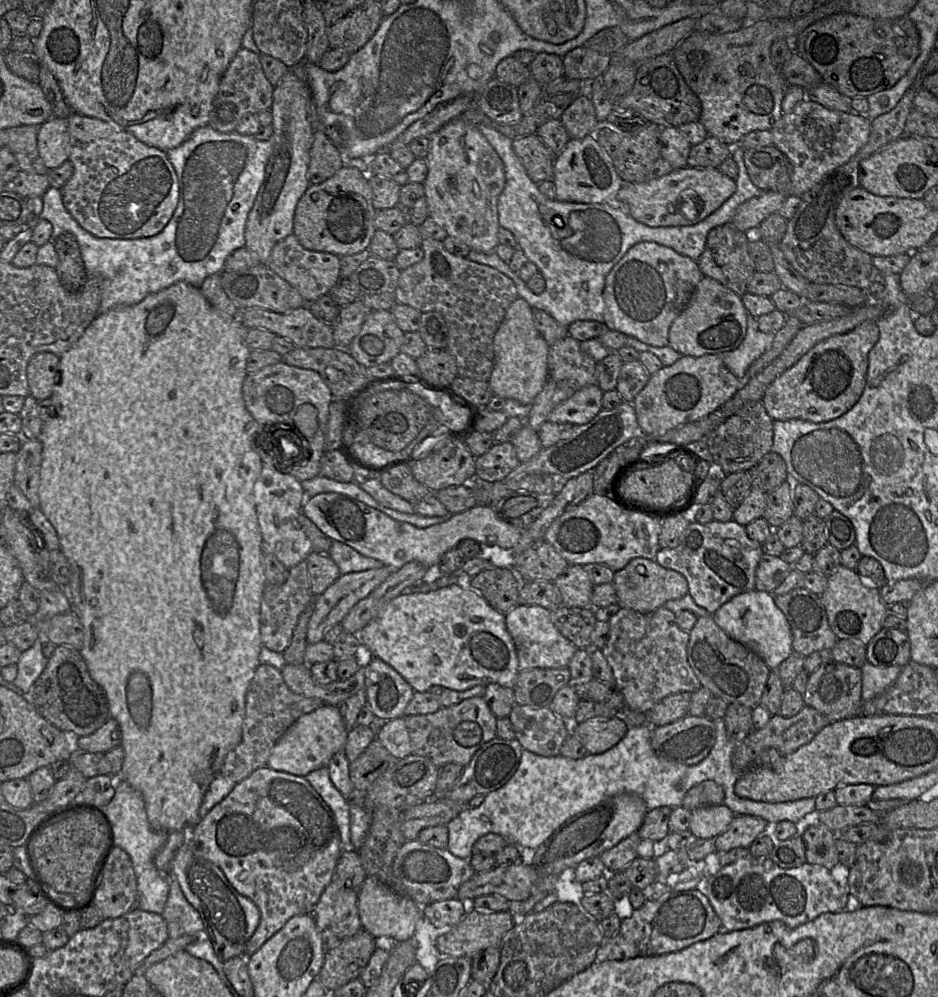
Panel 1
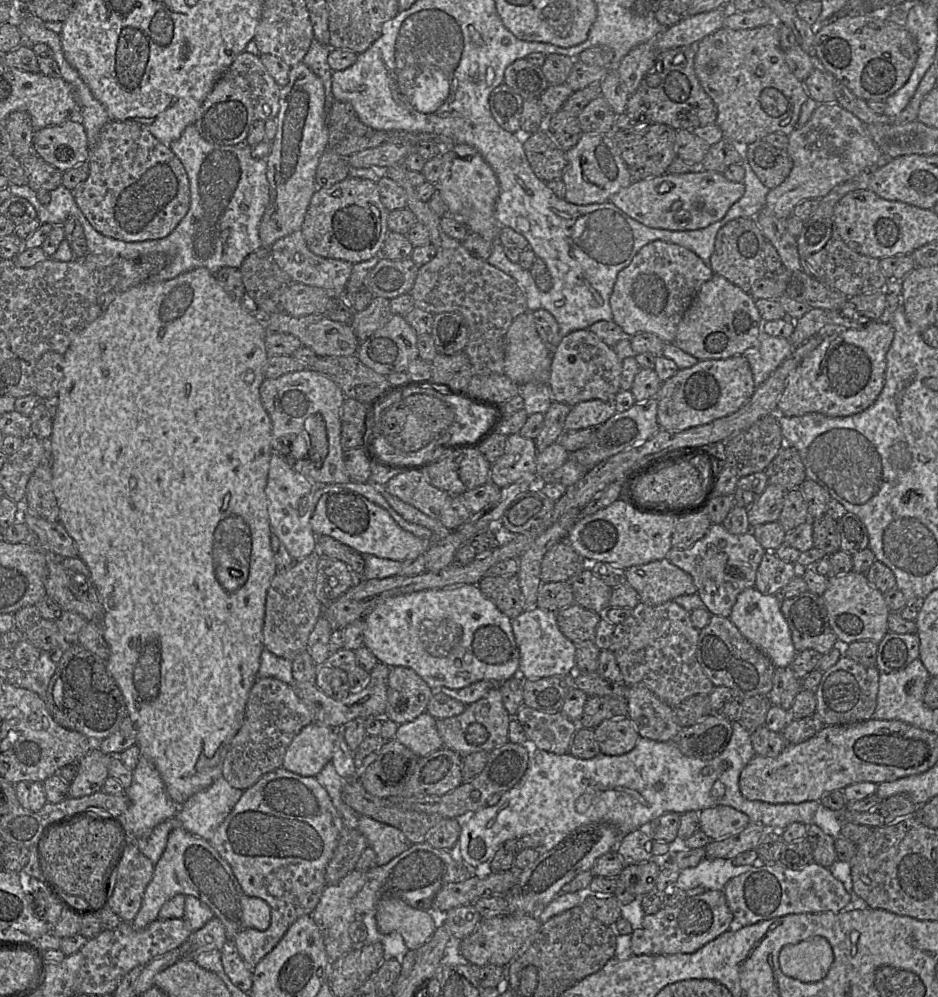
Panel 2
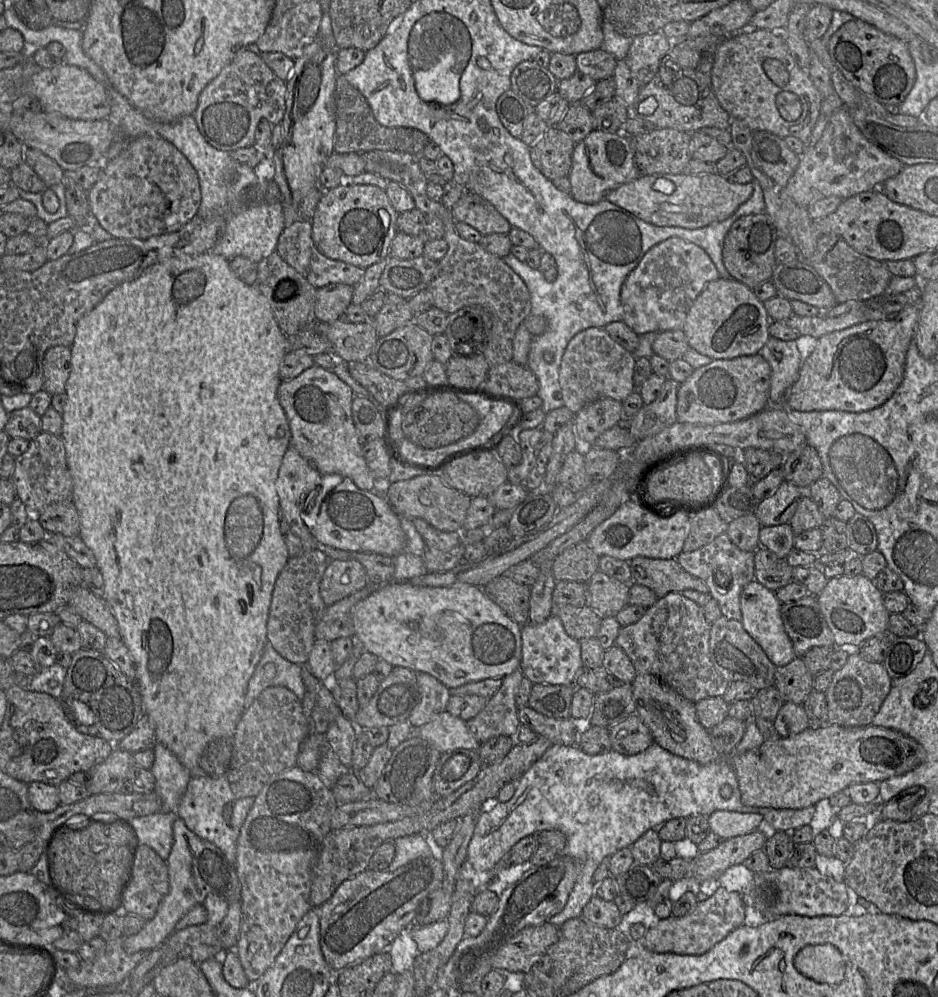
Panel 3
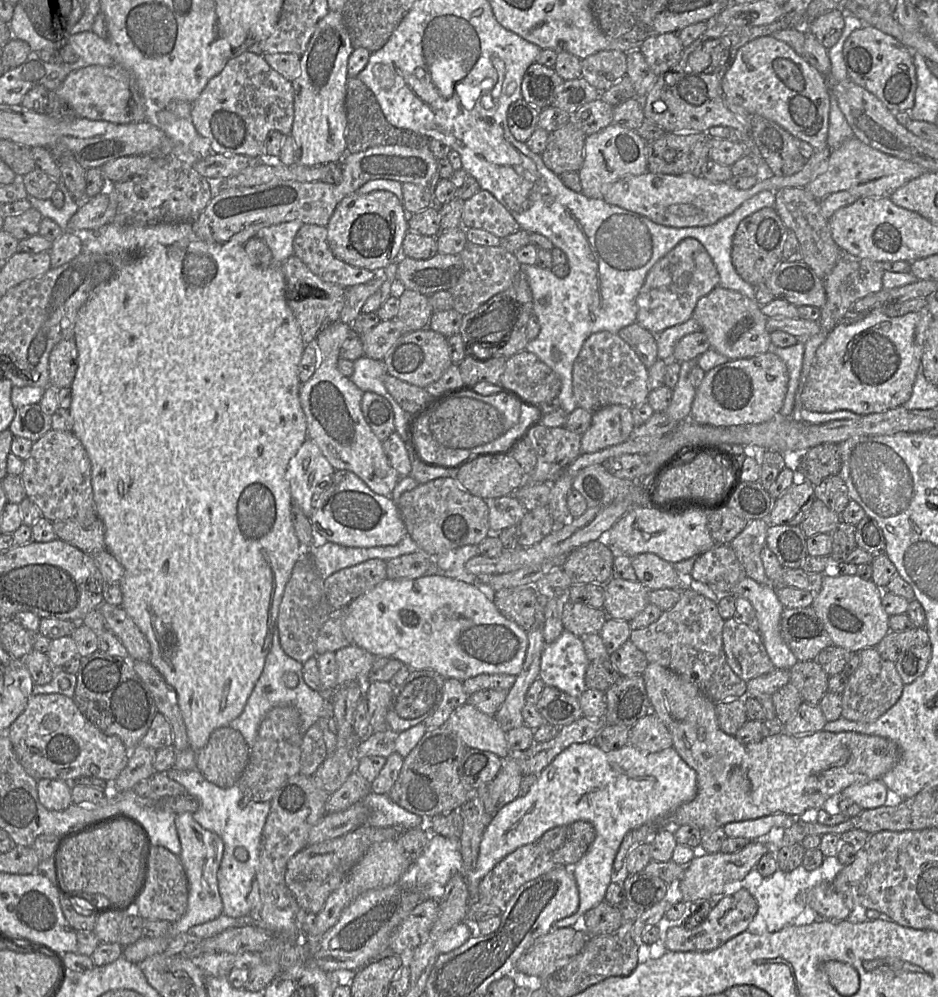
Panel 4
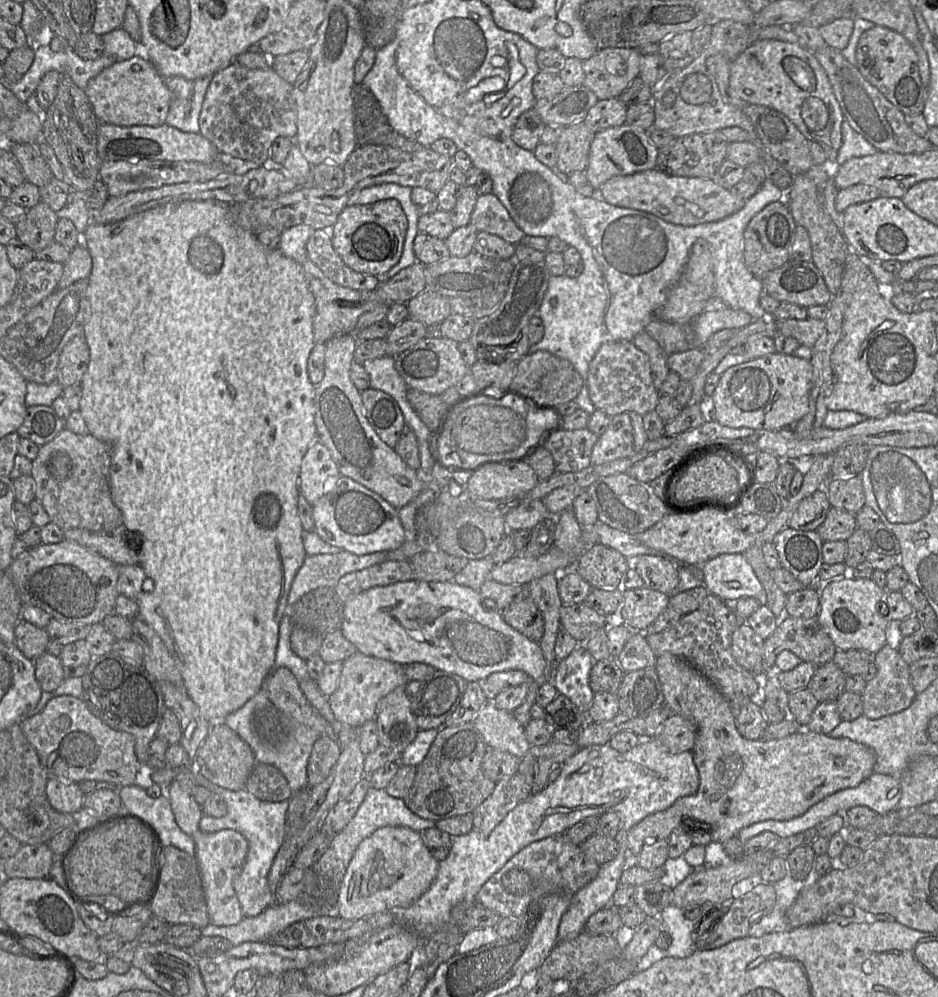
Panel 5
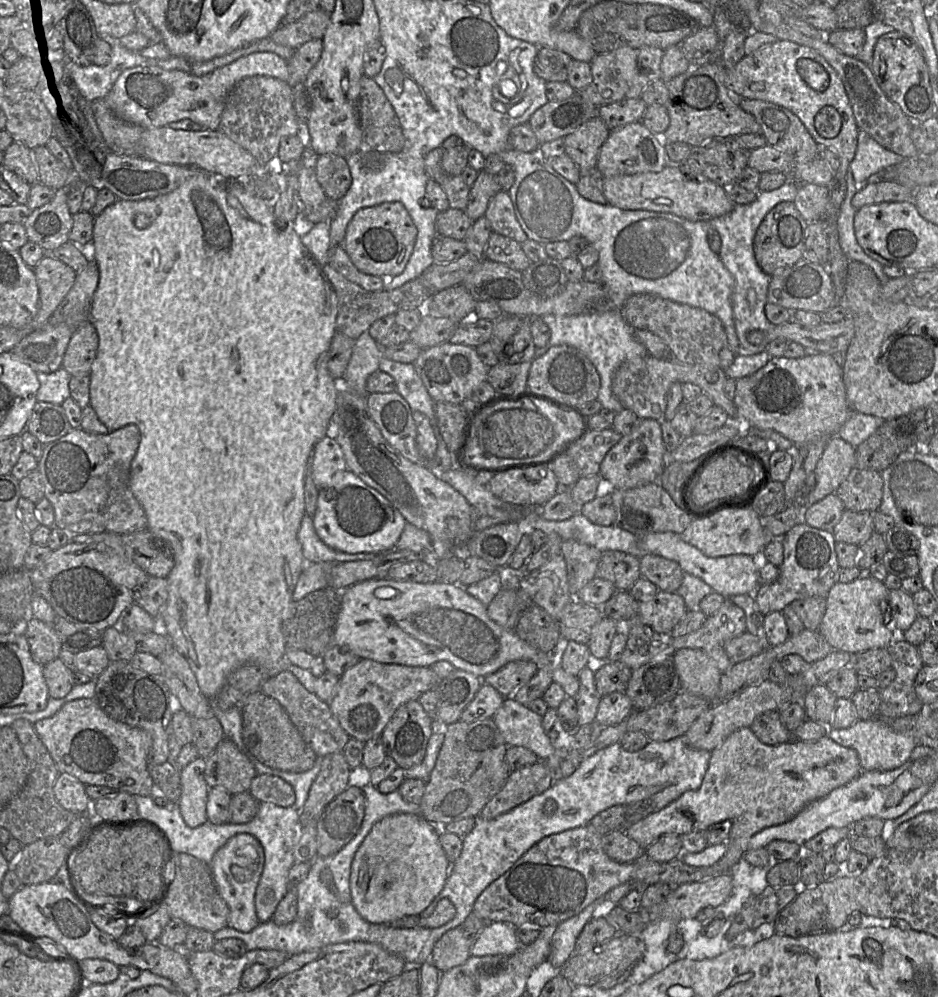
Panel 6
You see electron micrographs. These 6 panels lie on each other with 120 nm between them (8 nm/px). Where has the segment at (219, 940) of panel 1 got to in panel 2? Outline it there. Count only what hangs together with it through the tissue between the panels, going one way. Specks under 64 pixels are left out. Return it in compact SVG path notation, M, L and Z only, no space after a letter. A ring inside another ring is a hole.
M183 827L174 828L168 837L160 860L154 865L151 881L147 885L140 909L131 921L135 929L142 929L158 919L163 904L176 895L190 895L207 905L218 918L229 943L244 929L266 930L271 921L269 905L262 899L247 896L239 885L230 865L220 856L208 840L197 837Z

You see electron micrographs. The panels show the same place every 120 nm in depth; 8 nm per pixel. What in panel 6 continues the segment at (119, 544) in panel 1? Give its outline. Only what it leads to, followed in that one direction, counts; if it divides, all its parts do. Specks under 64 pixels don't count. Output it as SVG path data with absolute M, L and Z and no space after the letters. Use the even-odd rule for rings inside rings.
M200 172L200 173L198 173L198 174L196 174L196 175L194 175L194 176L192 176L192 177L190 177L190 178L189 178L189 179L187 179L187 180L186 180L186 181L185 181L185 182L184 182L184 183L182 183L182 184L181 184L181 185L180 185L180 186L179 186L179 187L178 187L178 188L176 188L176 189L174 189L174 190L173 190L173 191L171 191L171 192L169 192L169 193L165 193L165 194L164 194L164 195L160 195L160 196L158 196L158 197L154 197L154 198L147 198L147 199L144 199L144 200L140 200L140 201L128 201L128 200L116 200L116 202L114 202L114 203L113 203L113 204L110 204L110 205L109 205L109 206L107 206L107 207L106 207L106 208L105 208L105 209L104 209L104 210L103 210L103 211L102 211L102 212L101 212L101 213L100 213L100 214L99 214L99 215L98 215L98 216L96 216L96 217L94 217L94 227L93 227L93 236L92 236L92 242L93 242L93 255L94 255L94 263L95 263L95 264L96 264L96 266L97 266L97 268L98 268L98 272L99 272L99 279L98 279L98 286L97 286L97 289L96 289L96 291L95 291L95 293L94 293L94 296L93 296L93 301L92 301L92 304L91 304L91 307L90 307L90 318L89 318L89 320L90 320L90 321L91 321L91 322L92 322L92 324L93 324L93 325L94 325L94 327L95 327L95 329L96 329L96 331L97 331L97 334L98 334L98 337L99 337L99 344L98 344L98 350L97 350L97 355L96 355L96 358L95 358L95 360L94 360L94 362L93 362L93 364L92 364L92 367L91 367L91 371L90 371L90 404L89 404L89 405L90 405L90 406L91 406L91 407L92 407L92 408L93 408L93 409L94 409L94 411L95 411L95 413L96 413L96 414L97 414L97 417L98 417L98 418L99 418L99 420L100 420L100 421L101 421L101 422L102 422L102 423L103 423L103 424L104 424L104 425L105 425L105 426L106 426L106 427L107 427L107 428L108 428L108 430L109 430L109 432L113 432L113 431L116 431L116 430L118 430L118 429L120 429L120 428L122 428L122 427L124 427L124 426L126 426L126 425L135 425L135 426L137 426L137 427L138 427L138 429L139 429L139 432L140 432L140 443L139 443L139 447L138 447L138 449L137 449L137 452L136 452L136 454L135 454L135 456L134 456L134 458L133 458L133 460L132 460L132 463L131 463L131 469L130 469L130 487L131 487L131 491L132 491L132 493L133 493L133 495L134 495L134 497L135 497L135 498L136 498L136 499L137 499L137 500L138 500L138 502L139 502L139 503L140 503L140 504L141 504L141 506L142 506L142 508L143 508L143 509L144 509L144 512L145 512L145 514L146 514L146 518L147 518L147 522L148 522L148 526L147 526L147 529L148 529L148 530L149 530L149 531L150 531L150 532L151 532L151 533L152 533L152 534L154 534L154 535L155 535L155 536L157 536L157 537L159 537L159 538L161 538L161 539L163 539L163 540L164 540L164 541L166 541L166 542L167 542L167 543L168 543L168 544L169 544L169 545L170 545L170 547L171 547L171 549L172 549L172 552L173 552L173 557L174 557L174 567L173 567L173 569L172 569L172 570L171 570L171 572L170 572L170 573L169 573L169 575L168 575L168 576L167 576L167 577L166 577L166 579L167 579L167 582L168 582L168 599L167 599L167 603L166 603L166 606L165 606L165 608L164 608L164 609L163 609L163 611L162 611L162 613L161 613L161 618L162 618L162 621L163 621L163 625L164 625L164 628L165 628L165 632L166 632L166 634L167 634L167 636L168 636L168 637L169 637L169 638L170 638L170 640L171 640L171 642L172 642L172 644L173 644L173 646L174 646L174 648L175 648L175 649L176 649L176 650L177 650L177 651L178 651L178 652L179 652L179 653L180 653L180 654L181 654L181 655L182 655L182 656L183 656L183 657L184 657L184 658L185 658L185 659L186 659L186 660L187 660L187 662L188 662L188 664L189 664L189 666L190 666L190 668L191 668L191 670L192 670L192 671L193 671L193 673L194 673L194 675L195 675L195 677L196 677L196 679L197 679L197 682L198 682L198 685L199 685L199 687L200 687L200 690L201 690L201 692L202 692L202 693L203 693L203 695L204 695L204 696L205 696L205 697L207 697L207 698L208 698L208 699L211 699L211 698L213 698L213 697L215 697L215 696L216 696L216 695L217 695L217 694L218 694L218 693L219 693L219 692L220 692L220 690L221 690L221 689L222 689L222 688L223 688L223 686L224 686L224 685L225 685L225 682L226 682L226 679L227 679L227 677L228 677L228 676L229 676L229 674L230 674L230 673L231 673L231 672L233 672L233 671L234 671L234 670L235 670L235 669L237 669L237 668L238 668L238 667L240 667L240 666L242 666L242 665L244 665L244 664L255 664L255 665L257 665L257 666L259 666L259 667L260 667L260 668L261 668L261 670L262 670L262 671L263 671L263 672L264 672L264 670L269 670L269 668L273 668L273 667L274 667L274 666L275 666L275 665L276 665L276 663L278 663L278 662L279 662L279 661L280 661L280 660L281 660L281 659L282 659L282 658L283 658L283 656L284 656L284 654L285 654L285 641L284 641L284 637L283 637L283 634L282 634L282 630L281 630L281 627L282 627L282 623L283 623L283 621L284 621L284 619L285 619L285 618L286 618L286 615L287 615L287 613L288 613L288 609L289 609L289 607L290 607L290 604L291 604L291 602L292 602L292 593L293 593L293 591L294 591L294 589L295 589L295 586L296 586L296 583L297 583L297 581L298 581L298 578L299 578L299 576L300 576L300 574L301 574L301 572L302 572L302 571L303 571L303 569L304 569L304 567L305 567L305 566L306 566L306 561L305 561L305 559L304 559L304 556L303 556L303 553L302 553L302 547L301 547L301 544L300 544L300 542L299 542L299 541L298 541L298 538L297 538L297 535L298 535L298 531L299 531L299 528L300 528L300 524L301 524L301 521L302 521L302 518L303 518L303 516L304 516L304 514L305 514L305 502L304 502L304 482L305 482L305 477L306 477L306 470L307 470L307 467L308 467L308 465L309 465L309 463L311 463L311 459L312 459L312 453L313 453L313 450L314 450L314 446L315 446L315 445L316 445L316 443L317 443L317 442L319 442L319 441L320 441L320 440L321 440L321 439L323 439L323 438L324 438L324 437L325 437L325 436L326 436L326 435L329 435L329 432L331 432L331 419L332 419L332 416L333 416L333 414L334 414L334 412L335 412L335 409L336 409L336 399L337 399L337 394L338 394L338 390L339 390L339 384L338 384L338 382L337 382L337 381L339 381L339 380L334 380L334 379L333 379L333 378L332 378L332 377L331 377L331 376L330 376L330 374L329 374L329 372L328 372L328 369L327 369L327 357L328 357L328 351L329 351L329 348L330 348L330 345L331 345L331 342L332 342L332 339L333 339L333 337L334 337L334 335L335 335L335 334L336 334L336 333L337 333L337 329L336 329L336 318L337 318L337 314L338 314L338 300L337 300L337 296L336 296L336 293L335 293L335 292L334 292L334 290L333 290L333 288L332 288L332 286L331 286L331 284L330 284L330 283L329 283L329 281L328 281L328 280L327 280L327 279L326 279L326 277L325 277L325 276L324 276L324 273L323 273L323 271L322 271L322 269L321 269L321 266L319 266L319 264L318 264L318 263L317 263L317 262L316 262L316 261L315 261L315 259L314 259L314 258L313 258L313 256L312 256L312 255L311 255L311 253L310 253L310 252L309 252L309 251L308 251L308 249L307 249L307 248L306 248L306 247L305 247L305 246L304 246L304 245L303 245L303 243L302 243L302 241L301 241L301 237L300 237L300 236L299 236L299 235L298 235L298 234L296 234L296 233L295 233L295 232L294 232L294 229L293 229L293 225L294 225L294 221L293 221L293 223L292 223L292 224L290 224L290 225L288 225L288 226L287 226L287 227L286 227L286 229L285 229L285 230L284 230L284 231L280 231L280 230L279 230L279 229L278 229L278 228L277 228L277 226L276 226L276 224L275 224L275 217L274 217L274 210L273 210L273 206L274 206L274 202L271 202L271 201L268 201L268 200L266 200L266 199L263 199L263 198L260 198L260 197L258 197L258 196L256 196L256 195L254 195L254 194L253 194L253 193L252 193L252 192L251 192L251 191L249 191L249 190L248 190L248 189L247 189L247 188L245 188L245 187L244 187L244 185L243 185L243 183L241 183L241 181L235 181L235 180L228 180L228 179L226 179L226 178L224 178L224 177L222 177L222 176L220 176L220 175L218 175L218 174L213 174L213 173L210 173L210 172Z

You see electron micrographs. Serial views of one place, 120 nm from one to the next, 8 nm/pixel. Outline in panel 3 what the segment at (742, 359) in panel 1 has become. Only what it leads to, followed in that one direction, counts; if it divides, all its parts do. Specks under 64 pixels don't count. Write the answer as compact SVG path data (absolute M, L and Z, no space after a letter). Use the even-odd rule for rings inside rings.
M770 337L765 345L769 348L769 354L771 357L771 363L769 363L771 367L771 385L769 392L769 403L778 403L780 402L780 400L784 400L784 405L785 405L785 396L789 388L794 384L794 382L798 379L799 376L800 368L802 365L800 352L794 341L781 341L776 338ZM775 351L782 354L782 358L780 360L776 359L774 355Z

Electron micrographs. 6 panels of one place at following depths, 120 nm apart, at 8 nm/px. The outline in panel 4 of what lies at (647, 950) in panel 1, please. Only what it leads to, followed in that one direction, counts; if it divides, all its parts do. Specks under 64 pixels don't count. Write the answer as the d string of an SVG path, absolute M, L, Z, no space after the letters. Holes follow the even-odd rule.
M741 888L737 892L724 896L715 904L706 919L698 926L687 929L682 926L671 927L664 941L667 951L709 951L716 949L731 938L747 931L748 925L758 911L758 903L753 895Z

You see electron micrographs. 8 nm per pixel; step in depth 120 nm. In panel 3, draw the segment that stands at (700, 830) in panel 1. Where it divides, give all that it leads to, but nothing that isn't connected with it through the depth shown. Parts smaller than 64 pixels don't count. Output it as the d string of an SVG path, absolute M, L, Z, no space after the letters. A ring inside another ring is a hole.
M717 810L708 816L710 830L725 840L748 834L763 821L759 813Z

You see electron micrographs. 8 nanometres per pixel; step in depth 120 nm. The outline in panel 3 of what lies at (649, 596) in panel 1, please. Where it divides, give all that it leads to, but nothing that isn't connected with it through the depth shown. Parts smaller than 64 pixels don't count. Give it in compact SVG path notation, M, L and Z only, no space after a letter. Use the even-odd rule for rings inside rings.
M636 557L629 561L634 583L653 590L658 598L670 592L692 589L709 593L706 583L683 569L676 558Z

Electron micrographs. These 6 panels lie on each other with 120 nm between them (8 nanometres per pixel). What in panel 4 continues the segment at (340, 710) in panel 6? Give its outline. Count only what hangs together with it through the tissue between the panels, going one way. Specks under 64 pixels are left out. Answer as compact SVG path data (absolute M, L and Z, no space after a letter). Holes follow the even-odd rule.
M350 644L335 653L338 667L337 685L349 681L358 681L364 689L364 695L369 686L369 672L376 658L365 649Z

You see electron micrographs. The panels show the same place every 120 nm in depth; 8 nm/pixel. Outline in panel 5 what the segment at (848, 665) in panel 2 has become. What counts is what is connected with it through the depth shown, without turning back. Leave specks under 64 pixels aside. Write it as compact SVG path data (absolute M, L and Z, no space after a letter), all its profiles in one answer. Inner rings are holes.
M885 645L873 656L877 672L872 679L867 681L861 697L863 716L870 719L879 719L907 709L917 694L911 683L909 665L903 660L898 649Z

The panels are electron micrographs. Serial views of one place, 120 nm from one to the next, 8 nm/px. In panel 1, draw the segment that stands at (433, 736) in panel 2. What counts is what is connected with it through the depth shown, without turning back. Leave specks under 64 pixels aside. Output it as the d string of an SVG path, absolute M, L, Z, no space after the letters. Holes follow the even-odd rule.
M403 717L387 720L376 733L376 739L395 758L407 757L413 753Z

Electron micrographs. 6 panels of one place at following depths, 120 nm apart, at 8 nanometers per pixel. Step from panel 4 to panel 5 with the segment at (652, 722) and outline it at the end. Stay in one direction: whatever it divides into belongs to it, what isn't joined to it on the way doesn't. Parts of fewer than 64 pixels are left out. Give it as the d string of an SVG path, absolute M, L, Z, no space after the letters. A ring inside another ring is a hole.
M670 715L665 721L662 732L657 738L651 739L658 739L671 753L680 753L693 749L696 733L697 727L692 721L681 715Z

